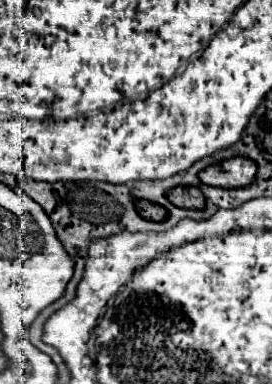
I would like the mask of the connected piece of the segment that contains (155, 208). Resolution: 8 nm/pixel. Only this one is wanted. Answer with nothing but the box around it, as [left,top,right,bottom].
[138,200,167,222]

